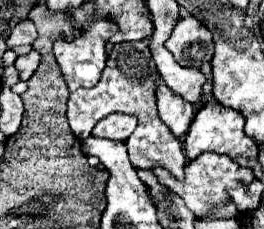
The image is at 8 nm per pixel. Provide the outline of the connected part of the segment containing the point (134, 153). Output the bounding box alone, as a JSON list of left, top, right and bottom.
[68,42,186,178]

